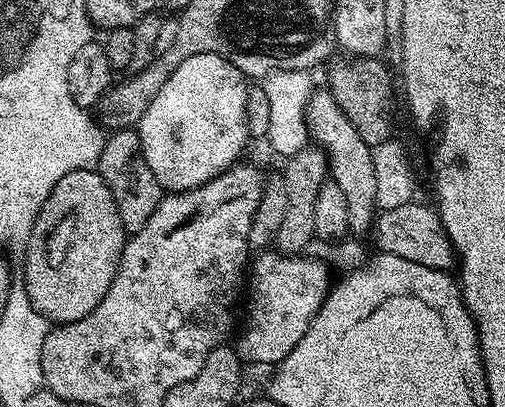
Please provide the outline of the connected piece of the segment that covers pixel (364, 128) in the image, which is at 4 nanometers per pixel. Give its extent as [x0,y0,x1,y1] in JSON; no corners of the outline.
[327,58,395,149]

